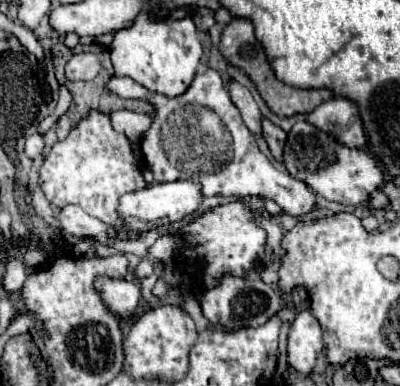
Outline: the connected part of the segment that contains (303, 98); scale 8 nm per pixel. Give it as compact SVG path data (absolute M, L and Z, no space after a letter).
M235 17L223 31L223 37L221 37L221 53L223 57L239 67L241 71L245 71L251 81L255 83L257 91L261 93L261 97L265 99L265 103L269 105L269 109L273 113L277 113L279 117L289 117L293 113L309 113L311 109L315 109L317 105L321 105L323 101L327 101L329 97L333 97L333 91L331 89L299 89L299 87L293 87L293 85L287 85L283 81L279 81L273 73L273 69L269 67L269 59L261 47L261 43L257 41L255 37L255 27L249 19L241 19L241 17Z

